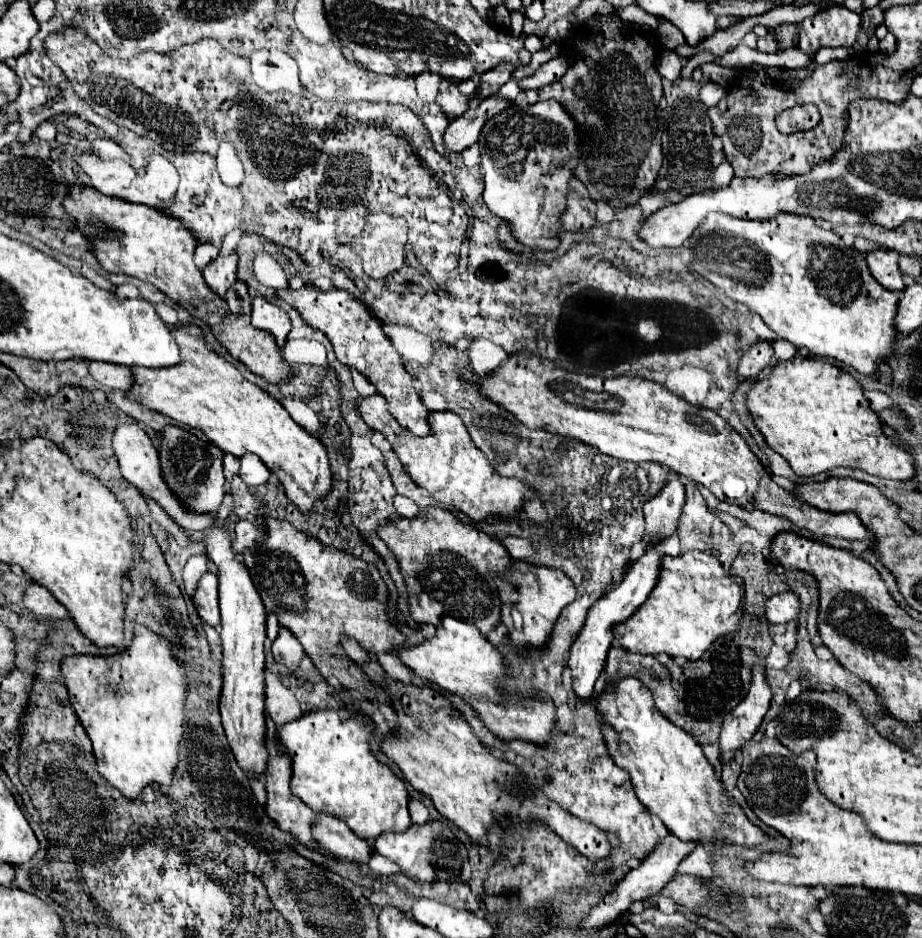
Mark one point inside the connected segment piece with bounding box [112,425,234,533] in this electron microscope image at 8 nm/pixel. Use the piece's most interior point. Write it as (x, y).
(138, 458)

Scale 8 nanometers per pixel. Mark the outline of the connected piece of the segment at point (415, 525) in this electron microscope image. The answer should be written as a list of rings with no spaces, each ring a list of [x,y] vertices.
[[[426,507],[418,517],[412,517],[412,519],[406,519],[406,517],[394,519],[386,523],[384,527],[378,527],[376,533],[390,547],[390,551],[394,553],[400,565],[400,571],[408,587],[410,615],[416,623],[438,625],[442,615],[452,615],[456,619],[476,625],[480,633],[484,635],[488,635],[500,623],[500,597],[490,577],[490,571],[498,571],[498,573],[506,571],[510,567],[510,555],[498,539],[474,527],[458,523],[450,511],[440,507]]]

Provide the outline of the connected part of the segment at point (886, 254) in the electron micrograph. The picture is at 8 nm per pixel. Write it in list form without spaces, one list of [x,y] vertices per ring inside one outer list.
[[[876,249],[866,253],[866,263],[870,269],[870,275],[878,279],[878,283],[894,293],[900,293],[904,289],[902,273],[898,269],[898,257],[900,253],[890,249]]]

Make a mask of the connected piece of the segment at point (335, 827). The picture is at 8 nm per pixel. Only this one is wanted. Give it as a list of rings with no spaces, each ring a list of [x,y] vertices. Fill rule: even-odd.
[[[318,813],[314,839],[322,843],[322,847],[328,849],[332,855],[346,861],[368,863],[374,855],[374,849],[366,839],[358,837],[354,831],[350,831],[350,827],[346,827],[346,823],[326,813]]]

